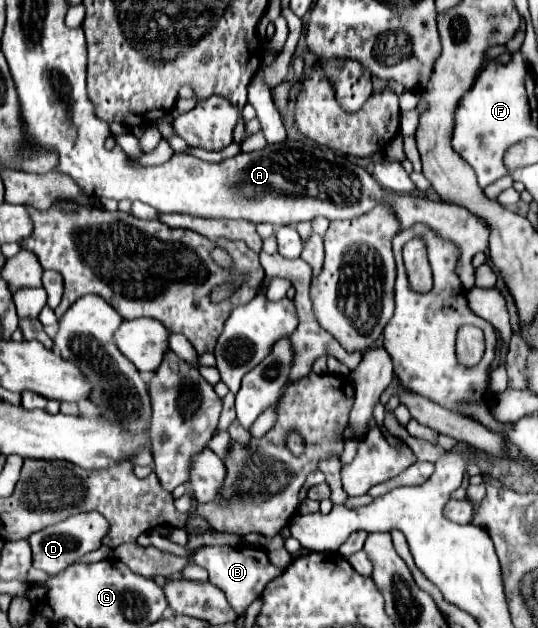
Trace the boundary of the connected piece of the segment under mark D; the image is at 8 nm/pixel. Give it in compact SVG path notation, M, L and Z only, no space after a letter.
M83 512L83 514L69 516L67 520L43 528L29 536L29 544L33 550L33 566L47 572L49 576L57 576L67 566L81 560L85 554L97 550L105 534L107 534L107 520L103 520L103 516L99 516L97 512Z

